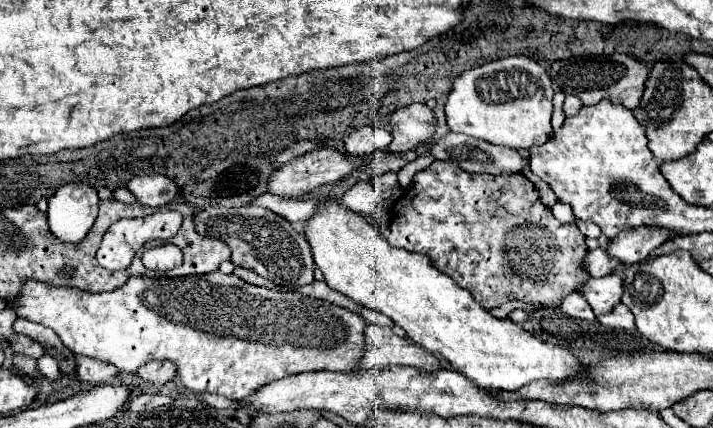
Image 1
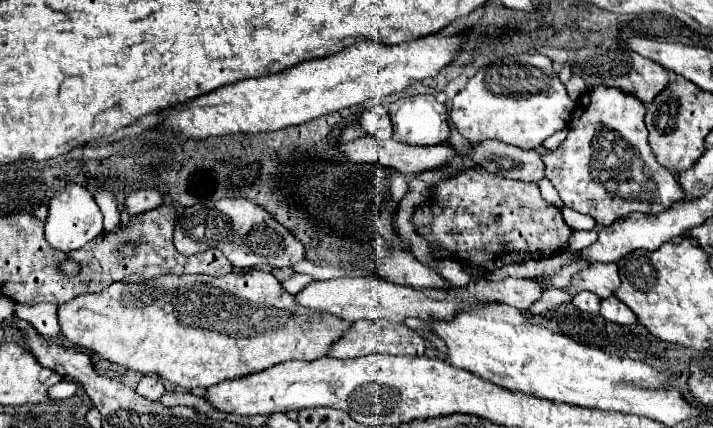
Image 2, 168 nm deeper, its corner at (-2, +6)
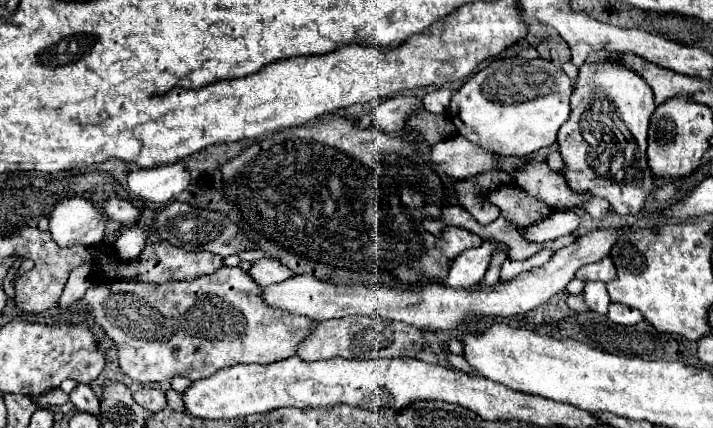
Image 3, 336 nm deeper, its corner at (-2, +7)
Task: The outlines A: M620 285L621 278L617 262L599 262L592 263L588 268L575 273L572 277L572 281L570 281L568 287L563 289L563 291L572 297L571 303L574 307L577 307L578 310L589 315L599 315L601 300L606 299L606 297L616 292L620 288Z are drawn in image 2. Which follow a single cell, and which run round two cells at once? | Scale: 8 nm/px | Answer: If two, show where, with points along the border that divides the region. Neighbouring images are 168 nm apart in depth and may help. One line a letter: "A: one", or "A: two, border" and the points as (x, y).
A: two, border (572, 297), (582, 290), (589, 290), (601, 299)

